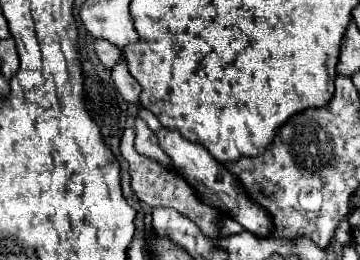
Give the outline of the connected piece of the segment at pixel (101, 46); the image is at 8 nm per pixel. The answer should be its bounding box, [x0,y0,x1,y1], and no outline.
[95,40,121,68]

